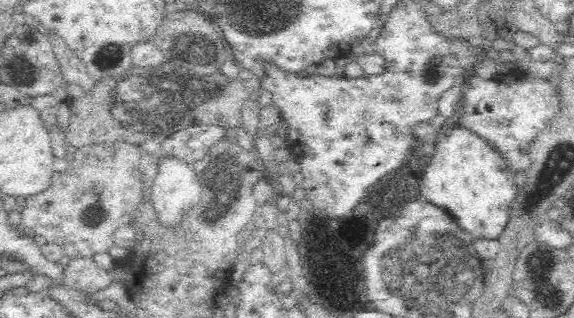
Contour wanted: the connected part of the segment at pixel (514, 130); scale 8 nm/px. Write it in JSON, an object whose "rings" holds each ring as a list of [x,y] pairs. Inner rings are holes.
{"rings":[[[473,70],[462,80],[457,122],[460,128],[465,128],[482,140],[493,142],[511,166],[527,170],[529,146],[535,140],[535,136],[547,126],[547,122],[557,114],[557,110],[557,90],[545,78],[493,78],[479,75]]]}

